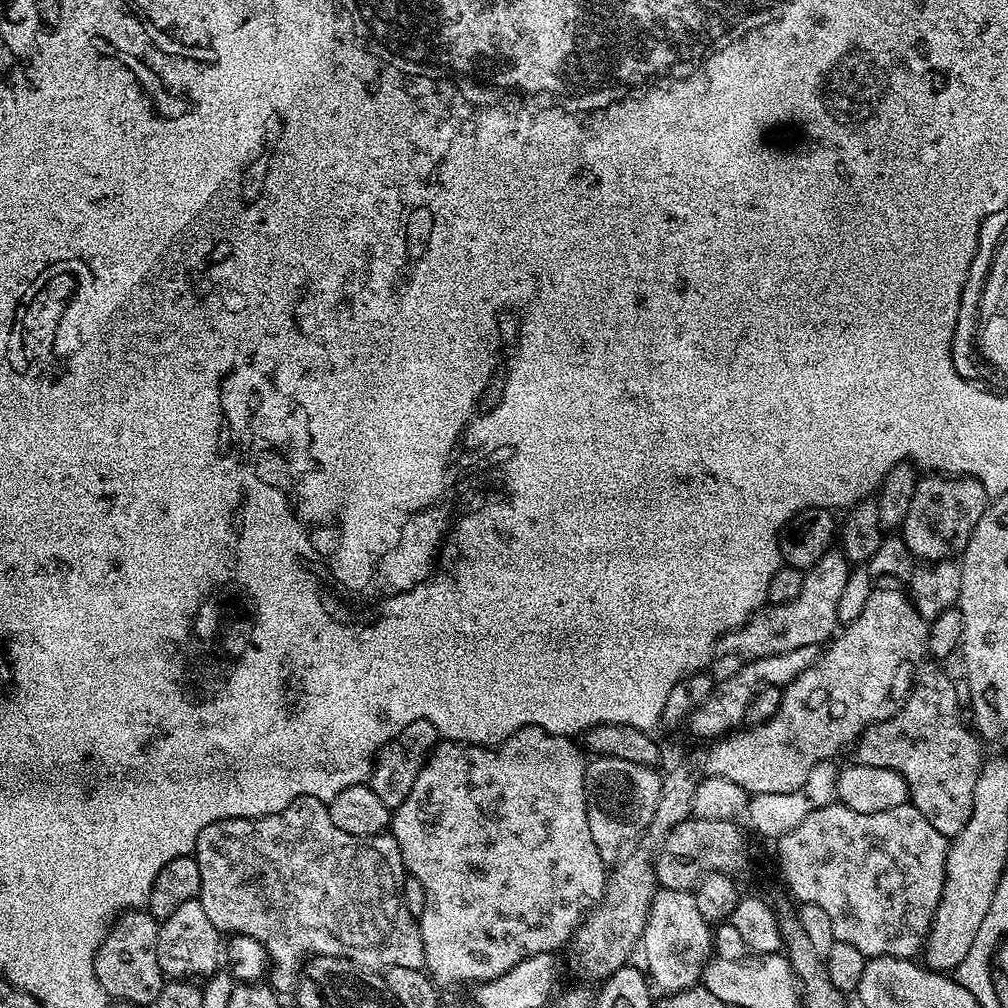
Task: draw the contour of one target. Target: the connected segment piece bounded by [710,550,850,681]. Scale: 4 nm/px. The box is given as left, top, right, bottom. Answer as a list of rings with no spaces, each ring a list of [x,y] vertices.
[[[829,550],[813,568],[803,573],[800,593],[793,600],[785,604],[769,603],[753,614],[743,628],[728,632],[716,643],[716,649],[712,651],[711,675],[717,681],[726,680],[738,674],[738,670],[752,660],[786,654],[802,646],[823,645],[837,631],[838,602],[841,601],[849,571],[850,565],[843,551]]]

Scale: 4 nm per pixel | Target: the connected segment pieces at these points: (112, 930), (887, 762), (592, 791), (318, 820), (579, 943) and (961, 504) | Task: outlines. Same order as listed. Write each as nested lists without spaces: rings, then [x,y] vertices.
[[[147,910],[121,912],[109,927],[100,948],[96,951],[94,970],[102,990],[113,1001],[134,1003],[137,1006],[155,1005],[166,983],[166,977],[158,966],[159,923]]]
[[[928,662],[917,671],[912,690],[908,693],[904,705],[890,719],[870,725],[859,736],[854,745],[854,760],[858,764],[894,770],[908,783],[909,801],[920,811],[922,818],[926,818],[926,822],[930,822],[930,826],[934,826],[938,834],[955,838],[962,826],[970,822],[974,788],[978,786],[982,767],[981,741],[974,735],[966,720],[964,725],[964,720],[960,717],[960,696],[956,693],[956,684],[939,666],[939,663]]]
[[[598,756],[585,763],[584,793],[590,834],[594,837],[594,846],[598,846],[598,854],[605,865],[615,865],[619,861],[616,859],[620,851],[631,840],[647,833],[658,806],[661,779],[661,773],[656,768],[647,768],[638,762],[626,762],[626,758]]]
[[[299,796],[293,800],[290,806],[286,806],[282,811],[275,812],[269,816],[261,816],[259,820],[251,820],[250,818],[230,818],[229,820],[219,820],[210,826],[206,826],[198,834],[196,839],[196,851],[194,853],[198,862],[198,878],[200,879],[200,895],[198,897],[202,910],[206,910],[206,918],[210,918],[210,922],[214,922],[214,926],[221,934],[231,934],[232,936],[245,936],[252,938],[254,942],[258,942],[268,952],[268,959],[271,964],[270,984],[273,989],[281,997],[291,997],[295,993],[298,983],[298,975],[296,976],[296,967],[300,964],[300,959],[304,955],[316,955],[316,958],[327,958],[330,956],[340,956],[344,960],[352,960],[359,964],[362,968],[369,970],[387,970],[393,968],[395,964],[398,966],[410,966],[411,968],[424,968],[424,947],[422,946],[422,934],[420,933],[420,925],[417,917],[410,914],[410,910],[406,910],[404,902],[398,902],[398,934],[390,934],[386,942],[378,940],[376,946],[372,946],[372,938],[360,938],[354,936],[352,924],[354,924],[354,908],[352,908],[352,896],[348,894],[354,888],[354,862],[362,860],[362,858],[346,858],[352,856],[351,835],[345,834],[340,836],[338,840],[332,838],[332,828],[334,822],[330,822],[328,817],[327,803],[318,798],[310,798],[309,796]]]
[[[621,866],[613,867],[611,871],[607,873],[604,896],[600,899],[600,903],[585,915],[580,927],[576,930],[575,936],[573,936],[570,941],[572,956],[576,959],[576,972],[584,979],[581,980],[584,982],[592,982],[588,980],[603,982],[607,980],[609,976],[613,976],[619,968],[625,967],[625,965],[631,961],[628,959],[631,958],[632,951],[634,951],[635,948],[637,951],[638,945],[644,939],[644,928],[648,925],[650,906],[658,891],[656,869],[652,866],[648,866],[648,868],[620,867]]]
[[[924,474],[916,481],[914,499],[902,525],[902,537],[920,562],[951,560],[959,557],[978,526],[978,518],[988,509],[990,497],[975,476]]]

